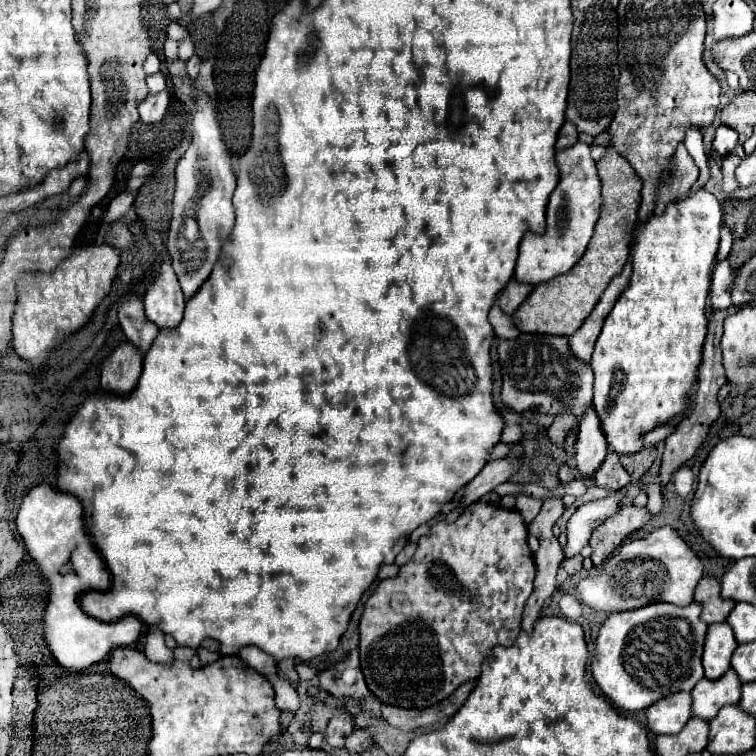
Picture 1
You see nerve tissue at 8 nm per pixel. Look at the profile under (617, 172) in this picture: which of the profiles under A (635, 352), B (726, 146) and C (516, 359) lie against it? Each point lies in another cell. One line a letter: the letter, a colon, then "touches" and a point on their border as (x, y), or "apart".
A: touches (630, 239)
B: apart
C: touches (544, 333)

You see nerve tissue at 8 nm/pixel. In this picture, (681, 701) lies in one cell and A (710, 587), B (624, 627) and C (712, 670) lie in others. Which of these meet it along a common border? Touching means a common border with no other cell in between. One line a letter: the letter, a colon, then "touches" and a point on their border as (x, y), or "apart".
A: apart
B: touches (665, 697)
C: apart

